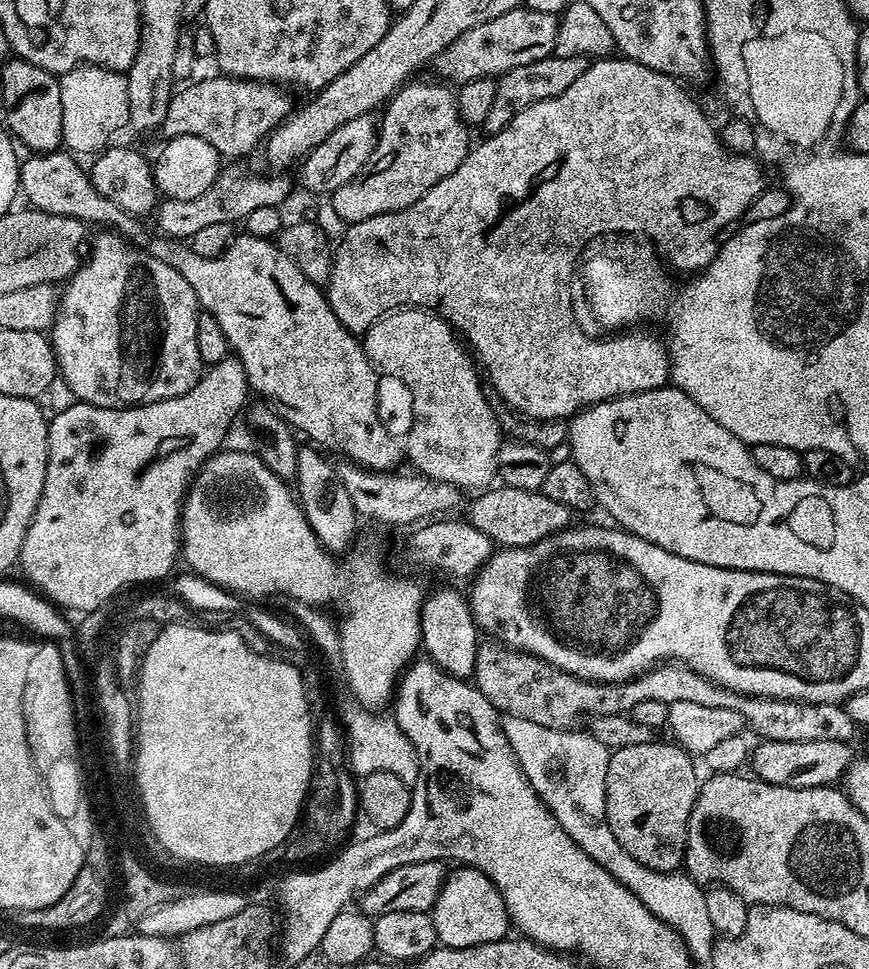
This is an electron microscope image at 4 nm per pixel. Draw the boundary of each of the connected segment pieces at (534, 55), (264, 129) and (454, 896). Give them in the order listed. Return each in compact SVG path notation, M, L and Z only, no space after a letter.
M527 6L511 8L506 14L498 14L498 18L490 18L466 30L466 34L437 54L434 61L440 75L437 77L459 86L474 78L499 78L514 66L530 66L530 62L538 62L555 53L559 25L554 13L543 13Z
M215 74L208 76L205 80L193 79L185 83L181 90L173 91L172 101L166 110L166 118L160 123L159 135L164 138L174 136L193 136L203 138L205 142L210 142L214 150L218 150L221 158L228 156L248 156L252 151L257 151L258 145L272 131L281 124L287 116L294 111L294 103L283 92L285 89L279 83L265 82L263 80L242 80L239 76L226 76Z
M456 866L453 869L445 875L444 885L430 913L437 941L451 948L473 948L505 939L510 932L508 907L492 879L477 868Z

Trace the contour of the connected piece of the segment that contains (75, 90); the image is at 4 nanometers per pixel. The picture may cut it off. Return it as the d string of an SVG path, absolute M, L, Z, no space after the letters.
M82 64L79 68L63 73L59 77L62 98L63 147L72 154L78 152L99 153L109 147L112 135L128 124L130 98L126 94L128 77L125 73L93 64Z

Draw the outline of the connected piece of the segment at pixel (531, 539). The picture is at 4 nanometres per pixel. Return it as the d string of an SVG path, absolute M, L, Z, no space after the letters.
M508 485L485 489L472 504L470 522L476 529L487 534L500 546L507 548L521 548L536 544L546 536L571 525L572 513L560 502L548 498L543 492L518 490Z

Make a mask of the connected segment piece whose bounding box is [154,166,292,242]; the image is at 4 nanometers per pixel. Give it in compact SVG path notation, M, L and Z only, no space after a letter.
M228 166L221 167L220 172L216 176L216 181L210 186L210 190L206 190L203 194L198 194L198 198L182 198L181 200L170 200L167 198L159 201L158 207L155 209L154 217L156 216L156 226L154 225L155 231L161 236L168 236L171 240L178 240L181 242L191 241L191 236L194 238L200 236L200 231L205 229L206 226L211 226L215 223L222 224L243 221L245 216L251 214L252 211L258 210L258 206L280 206L283 205L283 200L287 198L292 192L292 180L288 176L244 176L244 172L240 168L228 168Z

